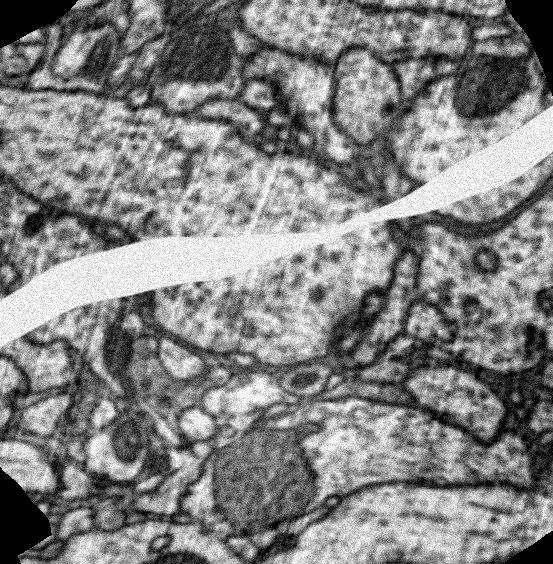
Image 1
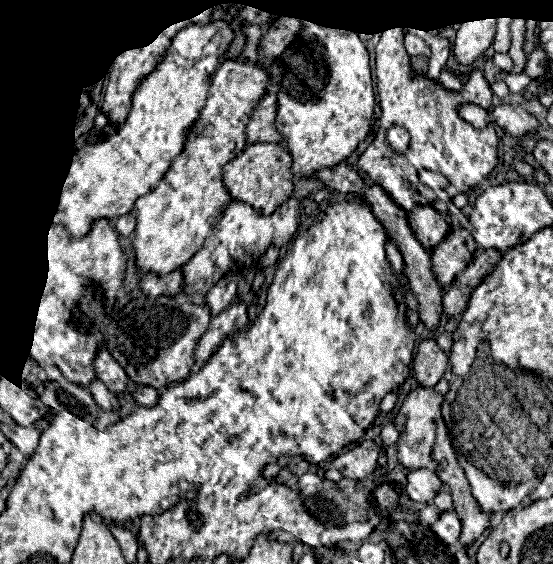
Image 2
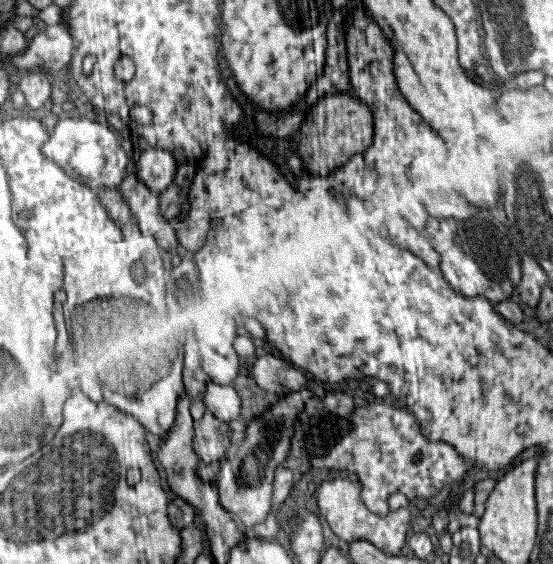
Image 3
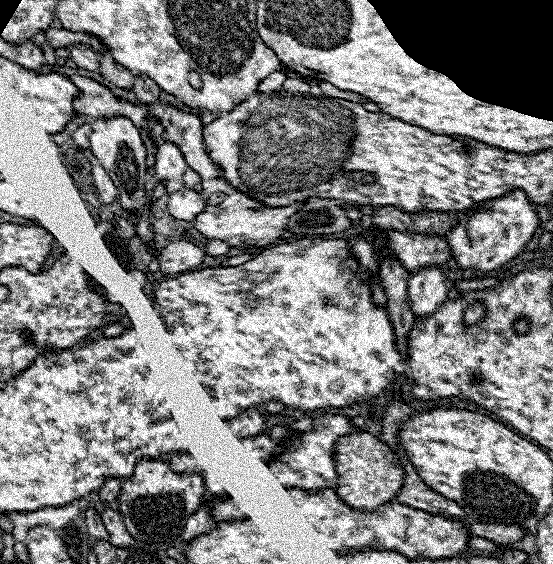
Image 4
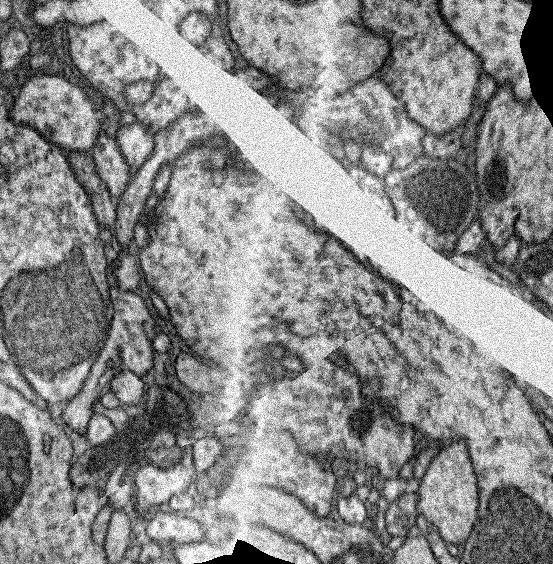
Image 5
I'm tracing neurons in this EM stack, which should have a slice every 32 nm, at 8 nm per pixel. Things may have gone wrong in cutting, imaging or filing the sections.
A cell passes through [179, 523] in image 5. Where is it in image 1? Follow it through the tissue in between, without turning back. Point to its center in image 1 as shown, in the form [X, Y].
[77, 482]

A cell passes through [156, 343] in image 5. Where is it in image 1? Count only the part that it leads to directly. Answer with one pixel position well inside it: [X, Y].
[218, 375]

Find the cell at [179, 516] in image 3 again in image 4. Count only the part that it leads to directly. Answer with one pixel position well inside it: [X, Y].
[146, 90]

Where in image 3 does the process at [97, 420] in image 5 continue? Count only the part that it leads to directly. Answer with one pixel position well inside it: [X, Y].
[212, 439]

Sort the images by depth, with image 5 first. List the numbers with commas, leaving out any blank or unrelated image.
5, 2, 1, 4, 3

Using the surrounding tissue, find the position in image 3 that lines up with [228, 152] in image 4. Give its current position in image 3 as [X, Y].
[160, 394]

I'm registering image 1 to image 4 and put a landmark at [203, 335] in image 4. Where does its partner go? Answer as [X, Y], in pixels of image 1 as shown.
[185, 212]

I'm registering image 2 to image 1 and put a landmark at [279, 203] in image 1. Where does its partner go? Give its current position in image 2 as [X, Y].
[301, 310]

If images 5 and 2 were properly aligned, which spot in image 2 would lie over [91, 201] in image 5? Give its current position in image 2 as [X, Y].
[471, 292]

